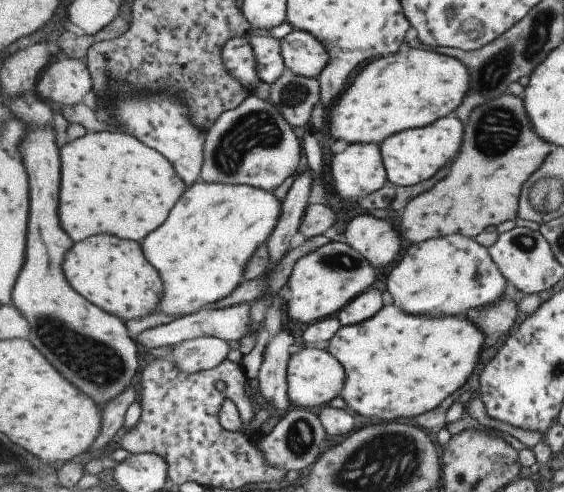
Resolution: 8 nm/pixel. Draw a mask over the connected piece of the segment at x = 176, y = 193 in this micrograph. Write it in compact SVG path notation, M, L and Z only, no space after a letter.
M120 131L89 132L61 148L63 183L59 217L75 241L99 233L143 241L166 223L188 186L159 150Z

